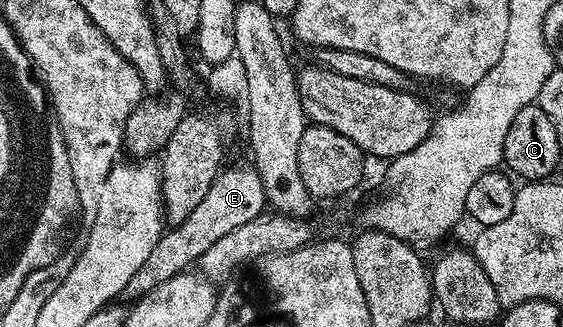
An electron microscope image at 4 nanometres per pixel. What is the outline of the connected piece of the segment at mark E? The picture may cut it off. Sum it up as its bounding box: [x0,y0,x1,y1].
[124,166,267,299]

